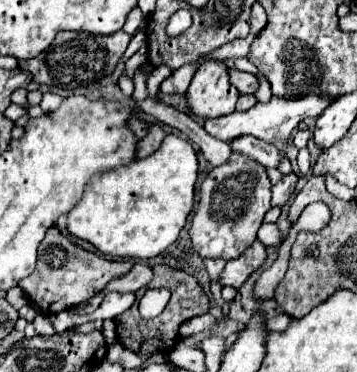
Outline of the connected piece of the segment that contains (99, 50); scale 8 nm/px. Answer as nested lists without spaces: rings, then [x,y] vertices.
[[[123,30],[109,34],[109,36],[97,36],[87,32],[59,32],[57,38],[51,42],[47,50],[43,50],[37,58],[31,60],[19,60],[19,68],[31,72],[33,80],[41,86],[57,86],[57,88],[79,88],[99,82],[101,78],[113,74],[121,54],[131,42],[131,34],[125,34]]]

